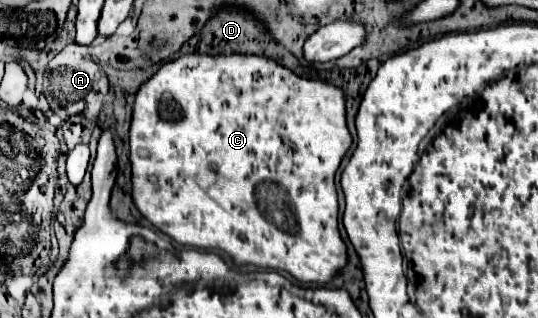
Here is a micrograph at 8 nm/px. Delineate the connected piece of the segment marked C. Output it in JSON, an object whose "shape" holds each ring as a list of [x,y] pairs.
{"shape":[[[187,53],[179,59],[163,63],[157,73],[145,81],[135,97],[133,121],[131,121],[131,197],[139,213],[151,221],[155,229],[169,235],[173,241],[199,249],[221,249],[225,251],[235,265],[255,265],[259,269],[287,271],[299,283],[317,283],[327,285],[333,281],[341,269],[347,265],[347,245],[341,239],[337,229],[337,189],[335,189],[335,171],[345,157],[345,151],[351,147],[351,135],[347,129],[345,113],[347,95],[341,87],[331,85],[321,79],[305,79],[295,75],[291,69],[281,63],[249,53],[233,55],[205,55],[205,53]]]}

